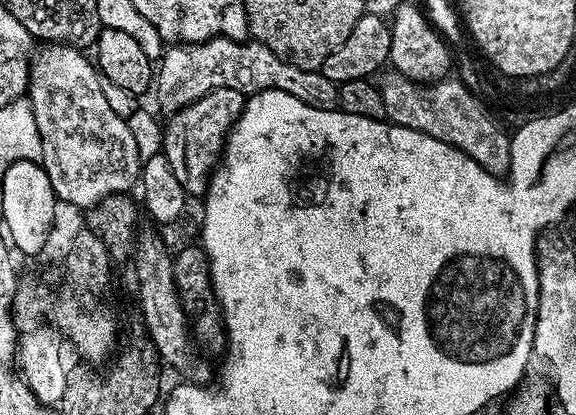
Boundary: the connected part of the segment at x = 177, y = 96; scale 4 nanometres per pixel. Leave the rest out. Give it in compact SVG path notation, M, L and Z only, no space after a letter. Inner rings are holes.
M215 36L202 44L177 42L166 47L155 72L157 104L165 114L191 106L191 102L203 98L203 94L207 94L212 88L230 88L246 94L274 88L291 94L291 98L299 98L299 102L307 102L307 106L334 110L338 107L338 87L338 84L331 82L331 78L327 78L319 70L308 72L280 60L275 53L267 50L267 46L256 42L228 40L225 36Z

